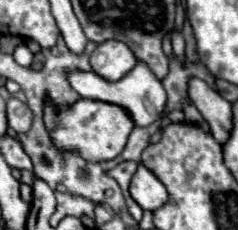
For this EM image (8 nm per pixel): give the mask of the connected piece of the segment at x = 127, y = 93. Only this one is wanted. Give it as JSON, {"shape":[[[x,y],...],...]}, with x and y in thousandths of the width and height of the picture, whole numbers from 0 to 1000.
{"shape":[[[580,274],[538,326],[521,326],[504,352],[479,352],[479,361],[412,335],[387,309],[303,300],[303,309],[286,309],[286,361],[353,430],[437,439],[437,448],[462,448],[462,457],[504,457],[555,509],[555,526],[563,526],[571,552],[622,552],[622,543],[639,543],[655,517],[672,517],[672,500],[697,474],[697,430],[706,422],[697,422],[689,370],[647,335],[647,317],[605,274]]]}

